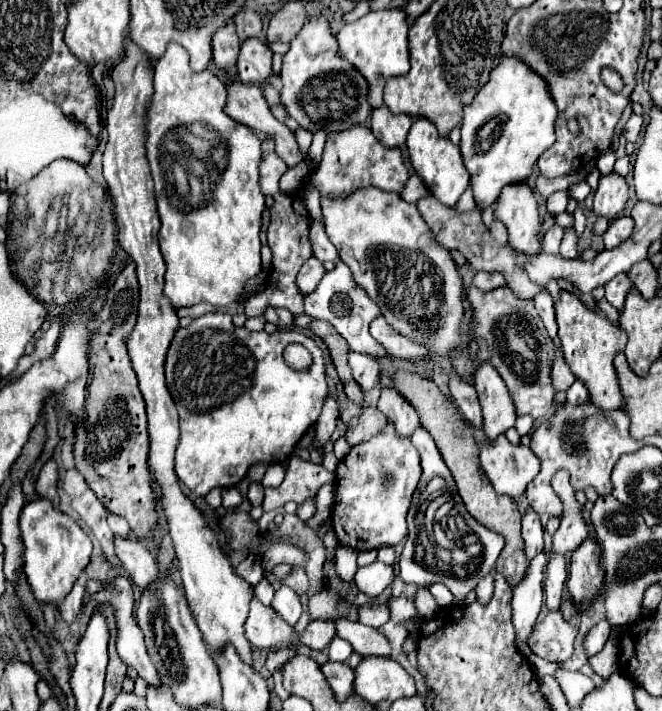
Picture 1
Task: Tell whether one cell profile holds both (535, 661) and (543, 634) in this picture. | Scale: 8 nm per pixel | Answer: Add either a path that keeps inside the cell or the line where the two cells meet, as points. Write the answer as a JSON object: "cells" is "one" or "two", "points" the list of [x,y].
{"cells":"two","points":[[533,654],[538,655],[538,657],[541,657],[546,661],[564,664]]}

